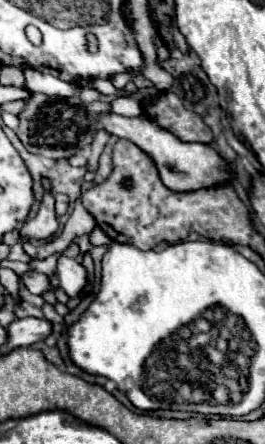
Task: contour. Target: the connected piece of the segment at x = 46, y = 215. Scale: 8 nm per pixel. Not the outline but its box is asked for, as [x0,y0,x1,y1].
[20,180,58,240]

